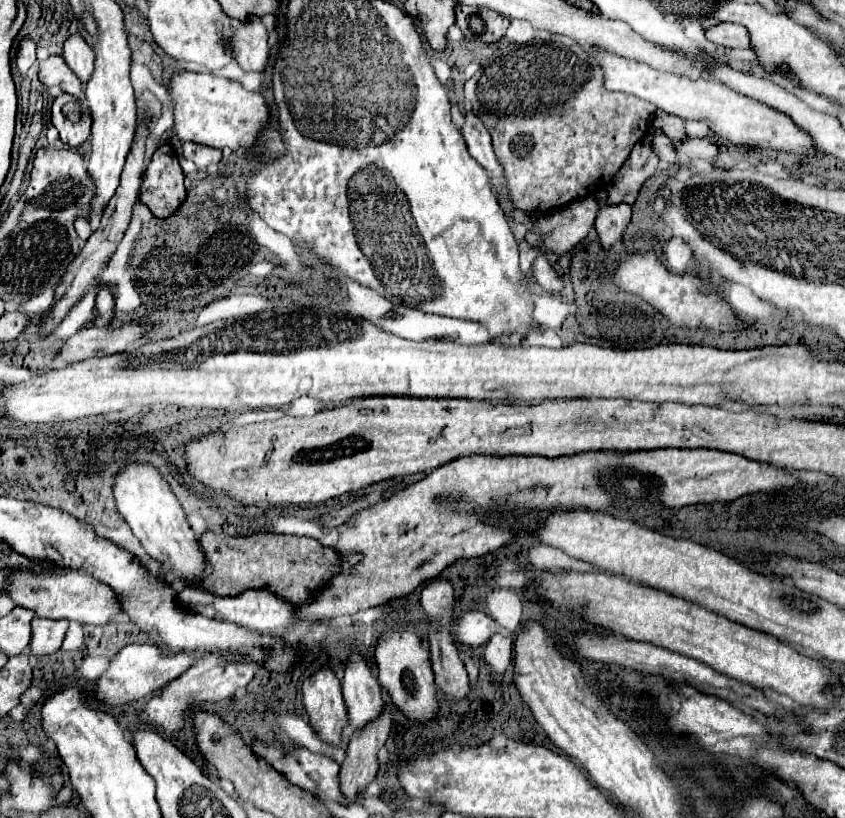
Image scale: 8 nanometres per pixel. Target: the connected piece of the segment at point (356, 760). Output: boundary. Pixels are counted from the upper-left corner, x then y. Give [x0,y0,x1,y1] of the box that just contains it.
[341,710,391,798]

